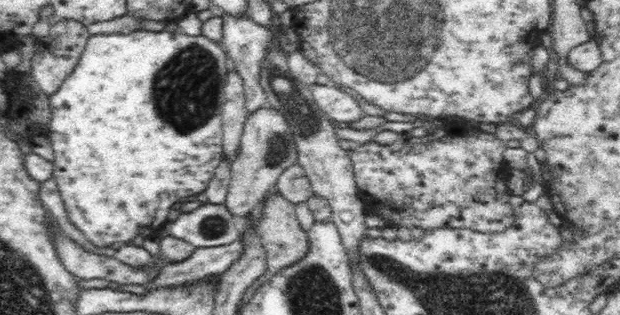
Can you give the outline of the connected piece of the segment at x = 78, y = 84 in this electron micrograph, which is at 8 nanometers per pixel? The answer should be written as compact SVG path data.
M135 30L127 34L89 36L87 47L85 47L77 66L50 97L52 116L46 134L51 140L54 153L53 178L59 188L61 198L63 198L67 217L91 243L109 252L109 245L112 243L131 243L138 234L144 238L156 238L168 221L167 215L169 215L169 209L173 207L173 203L206 191L223 156L222 107L226 100L224 87L228 72L227 59L228 56L221 49L220 42L213 41L203 34L193 36L179 31Z

